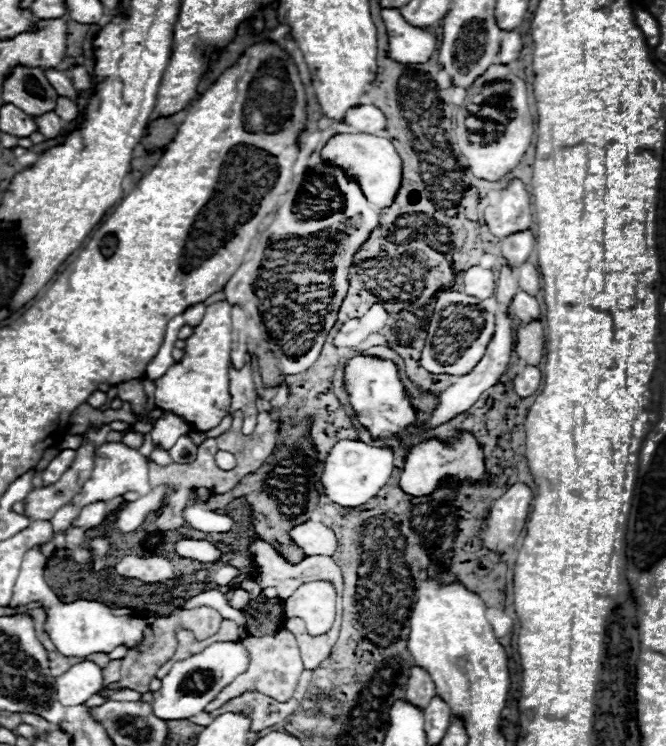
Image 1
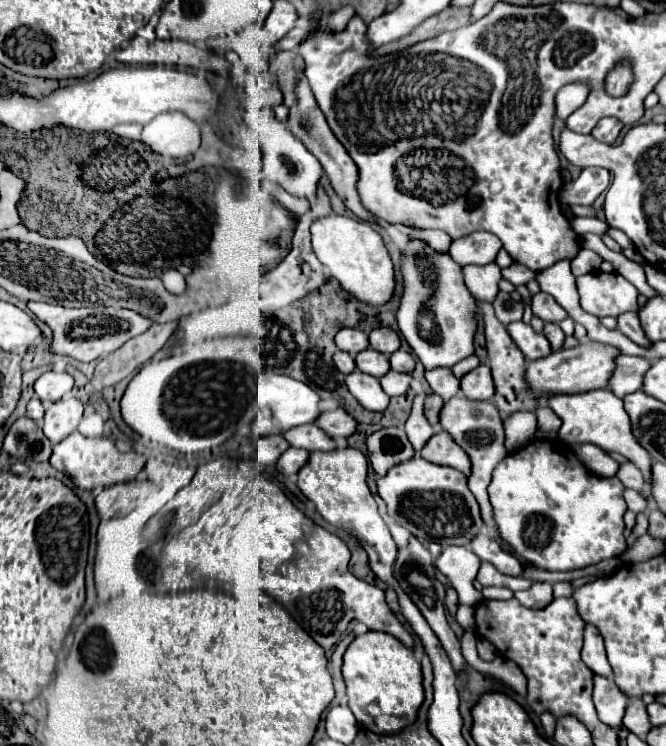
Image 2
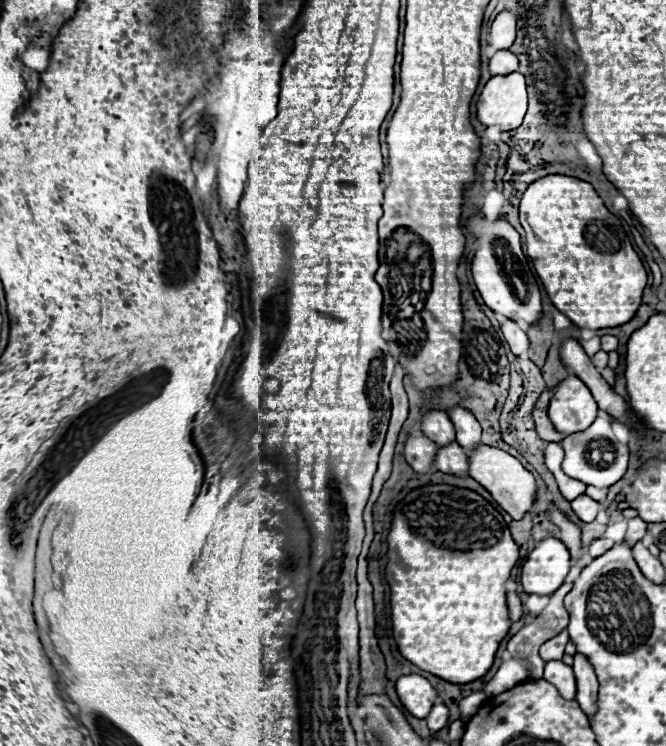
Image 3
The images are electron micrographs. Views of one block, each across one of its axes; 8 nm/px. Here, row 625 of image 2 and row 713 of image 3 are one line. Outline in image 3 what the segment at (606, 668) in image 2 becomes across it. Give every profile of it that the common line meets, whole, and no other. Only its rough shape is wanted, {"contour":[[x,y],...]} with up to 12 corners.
{"contour":[[574,654],[576,702],[594,714],[598,680],[586,656]]}

